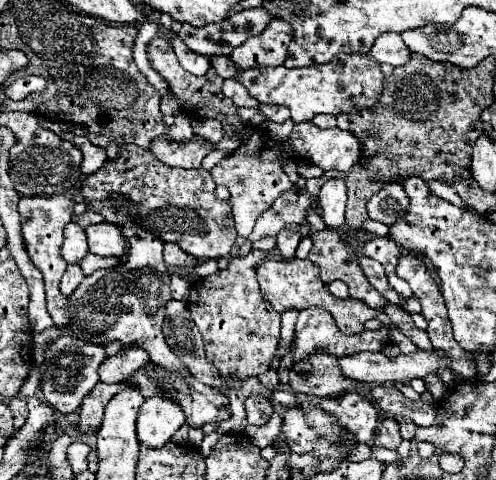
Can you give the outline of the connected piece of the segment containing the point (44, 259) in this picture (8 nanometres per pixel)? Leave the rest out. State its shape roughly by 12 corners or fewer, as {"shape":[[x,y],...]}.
{"shape":[[69,194],[19,200],[23,240],[45,278],[47,310],[67,326],[69,300],[59,290],[67,268],[63,228]]}

